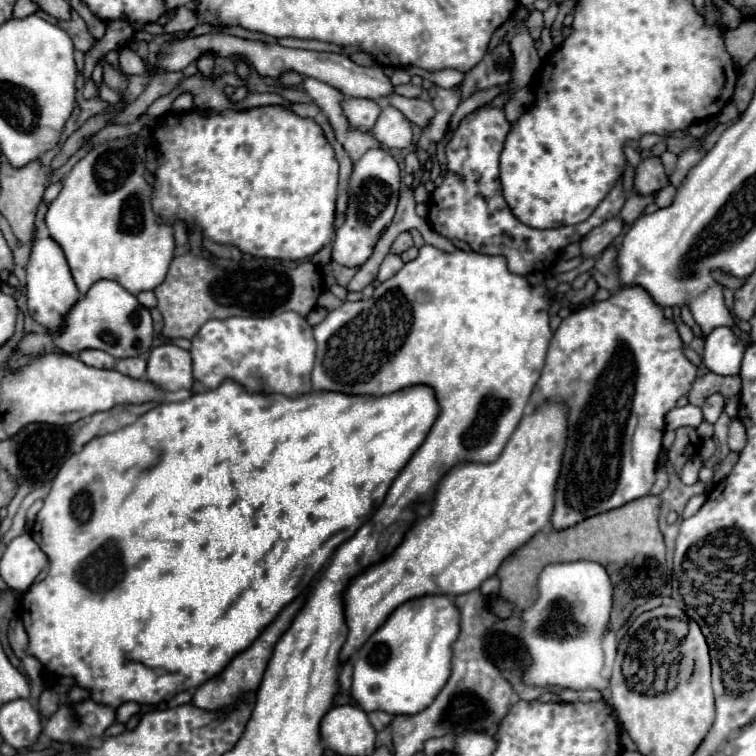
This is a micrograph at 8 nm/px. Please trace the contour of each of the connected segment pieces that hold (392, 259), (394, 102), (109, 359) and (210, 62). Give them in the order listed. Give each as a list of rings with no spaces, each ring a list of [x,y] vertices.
[[[386,255],[386,259],[380,265],[380,271],[378,271],[378,281],[386,281],[386,279],[394,277],[402,269],[402,265],[404,265],[404,261],[398,255]]]
[[[392,95],[388,97],[388,103],[396,109],[400,109],[408,119],[410,123],[426,129],[430,119],[434,117],[434,107],[430,101],[424,101],[424,99],[408,99],[408,97],[402,97],[402,95]]]
[[[86,349],[78,355],[78,359],[90,367],[98,367],[98,369],[114,369],[116,359],[104,351],[96,351],[96,349]]]
[[[202,55],[198,61],[196,61],[196,65],[198,65],[198,71],[202,73],[202,75],[212,75],[212,69],[214,69],[214,55]]]

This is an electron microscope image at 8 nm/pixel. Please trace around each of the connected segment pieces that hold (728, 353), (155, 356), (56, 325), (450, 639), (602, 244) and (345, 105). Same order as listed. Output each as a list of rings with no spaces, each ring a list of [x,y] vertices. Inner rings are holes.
[[[716,327],[706,337],[704,347],[704,365],[718,375],[738,375],[740,363],[748,345],[740,335],[734,333],[732,327]]]
[[[176,345],[154,347],[148,357],[146,377],[164,391],[190,389],[194,383],[190,353]]]
[[[38,235],[32,243],[32,255],[28,261],[28,311],[34,321],[44,325],[48,331],[60,329],[60,321],[64,319],[64,313],[78,301],[80,291],[72,279],[72,273],[68,269],[64,251],[56,241],[52,241],[50,235]]]
[[[424,595],[410,599],[396,607],[394,613],[384,621],[384,625],[370,635],[370,639],[358,649],[354,659],[352,677],[352,697],[358,705],[370,711],[384,711],[390,715],[416,715],[424,711],[436,693],[446,685],[452,671],[452,645],[460,635],[460,611],[452,597],[448,595]]]
[[[614,217],[614,219],[608,219],[604,225],[592,229],[580,241],[580,255],[584,259],[590,259],[590,257],[602,253],[614,241],[614,237],[618,237],[622,233],[622,227],[624,227],[624,223],[618,217]]]
[[[350,97],[348,101],[342,101],[342,111],[344,117],[350,125],[350,129],[366,129],[370,131],[380,115],[380,107],[372,99],[354,99]]]

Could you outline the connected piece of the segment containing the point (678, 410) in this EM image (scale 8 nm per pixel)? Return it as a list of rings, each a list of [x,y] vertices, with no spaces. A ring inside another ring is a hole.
[[[686,405],[686,407],[674,407],[666,415],[666,429],[678,429],[678,427],[698,427],[702,423],[702,411],[700,407]]]

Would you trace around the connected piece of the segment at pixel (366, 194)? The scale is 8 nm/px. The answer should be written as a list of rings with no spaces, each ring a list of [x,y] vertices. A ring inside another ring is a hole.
[[[370,149],[356,165],[350,177],[350,201],[346,211],[346,223],[336,231],[336,239],[332,243],[332,261],[344,267],[360,267],[372,255],[372,249],[384,229],[390,225],[396,205],[398,205],[398,189],[400,189],[400,169],[392,155]]]

